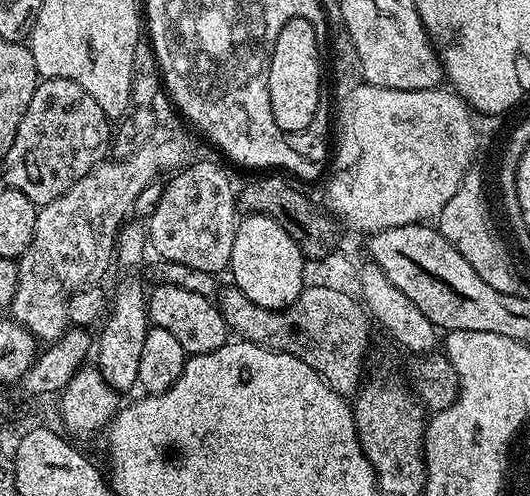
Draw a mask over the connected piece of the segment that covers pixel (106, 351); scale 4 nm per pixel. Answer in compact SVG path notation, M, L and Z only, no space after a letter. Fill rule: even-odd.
M127 274L115 286L115 303L109 306L109 313L102 323L103 331L94 343L94 365L103 381L112 390L126 392L138 383L137 368L141 365L141 348L145 345L145 336L149 329L147 316L147 294L143 282L135 274ZM107 322L107 323L106 323ZM104 325L104 326L103 326ZM99 354L99 355L98 355Z

